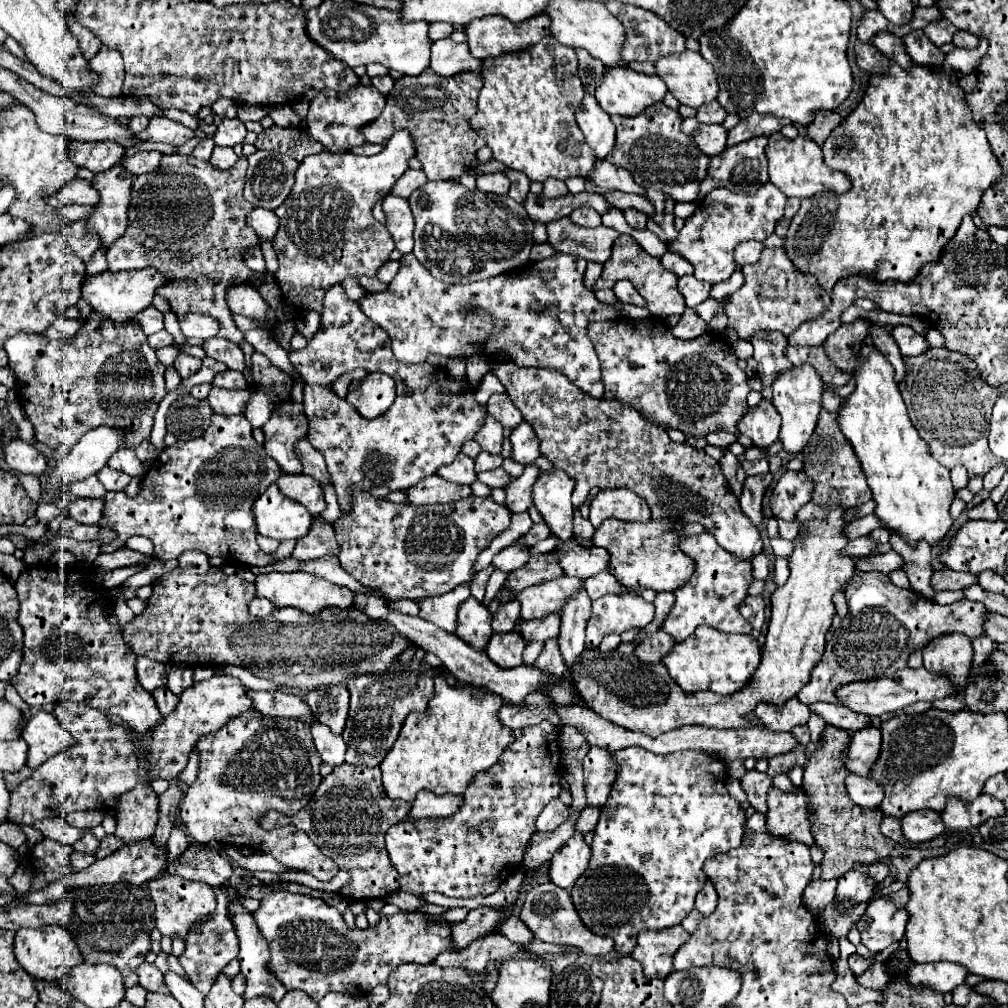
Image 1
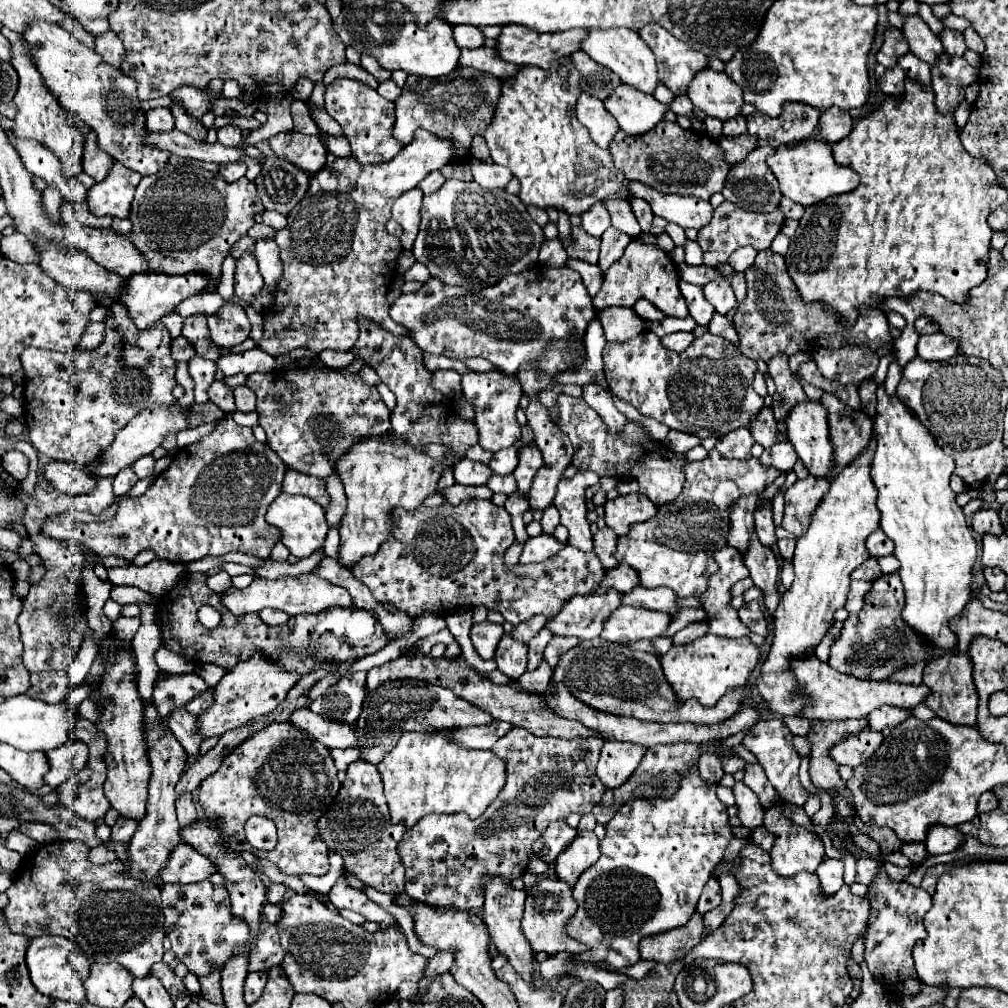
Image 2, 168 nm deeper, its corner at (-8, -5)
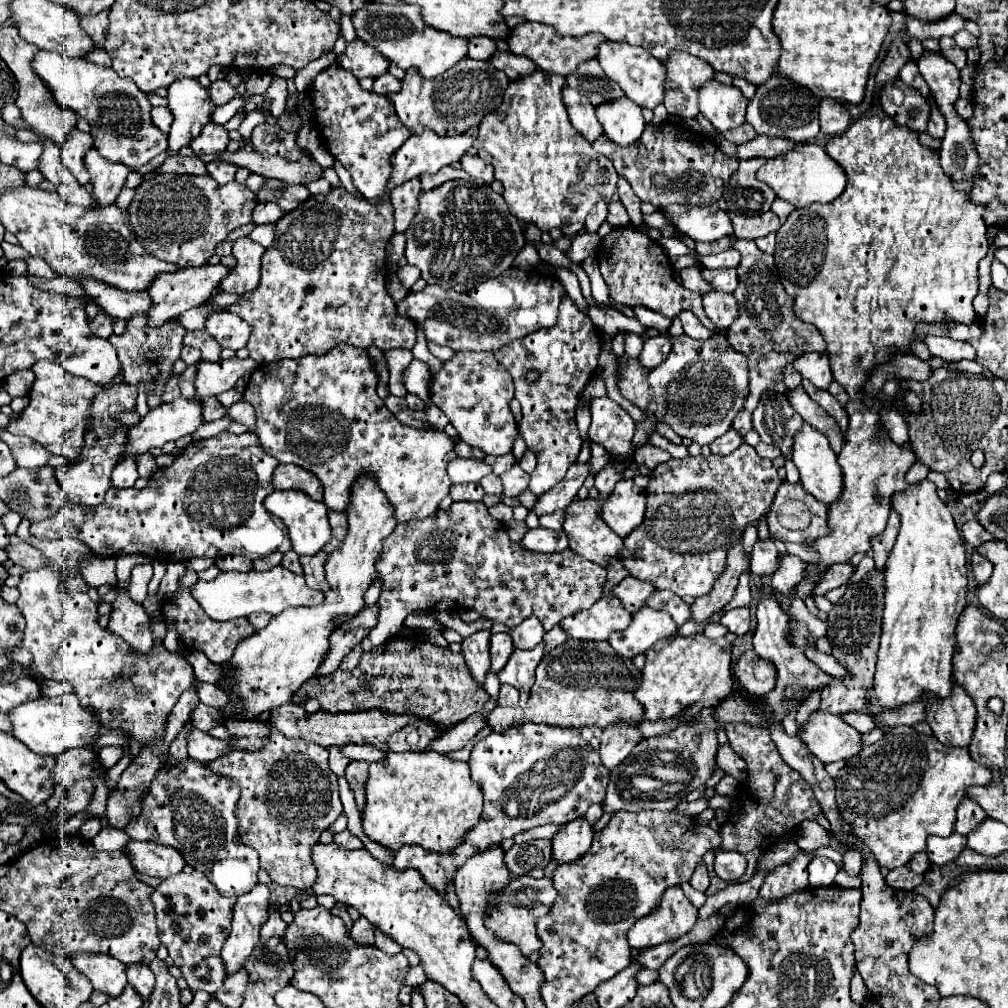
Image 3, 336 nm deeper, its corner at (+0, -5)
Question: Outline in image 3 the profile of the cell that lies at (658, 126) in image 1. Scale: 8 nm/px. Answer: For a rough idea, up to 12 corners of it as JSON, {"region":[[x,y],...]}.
{"region":[[646,125],[638,143],[600,135],[642,201],[712,205],[738,159],[716,141]]}

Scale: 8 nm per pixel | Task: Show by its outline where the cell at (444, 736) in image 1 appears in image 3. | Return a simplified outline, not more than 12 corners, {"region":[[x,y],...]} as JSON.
{"region":[[436,751],[370,765],[364,833],[446,853],[478,823],[470,765]]}

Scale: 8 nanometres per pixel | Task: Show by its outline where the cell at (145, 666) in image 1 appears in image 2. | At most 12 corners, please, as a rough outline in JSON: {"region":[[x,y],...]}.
{"region":[[196,673],[170,675],[154,687],[164,717],[212,687]]}

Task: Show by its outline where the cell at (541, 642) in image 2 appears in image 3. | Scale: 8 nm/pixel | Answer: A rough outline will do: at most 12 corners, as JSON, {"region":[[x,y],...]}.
{"region":[[544,643],[516,649],[498,673],[500,683],[530,691],[534,669],[544,657]]}

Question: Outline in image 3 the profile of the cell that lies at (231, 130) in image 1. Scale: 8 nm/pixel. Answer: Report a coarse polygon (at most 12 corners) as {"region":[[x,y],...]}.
{"region":[[208,123],[192,141],[196,155],[216,155],[228,145],[228,131]]}

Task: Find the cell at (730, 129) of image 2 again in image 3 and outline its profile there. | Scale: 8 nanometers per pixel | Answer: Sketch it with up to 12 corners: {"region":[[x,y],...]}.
{"region":[[746,123],[726,131],[724,137],[736,145],[750,141],[756,131]]}

